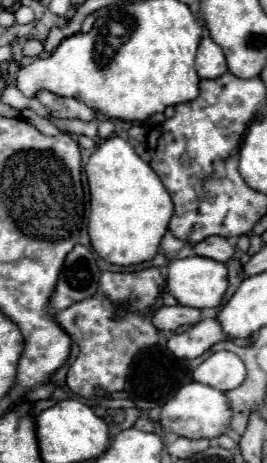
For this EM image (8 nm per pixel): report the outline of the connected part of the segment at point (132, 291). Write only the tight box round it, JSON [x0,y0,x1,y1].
[53,266,165,398]

